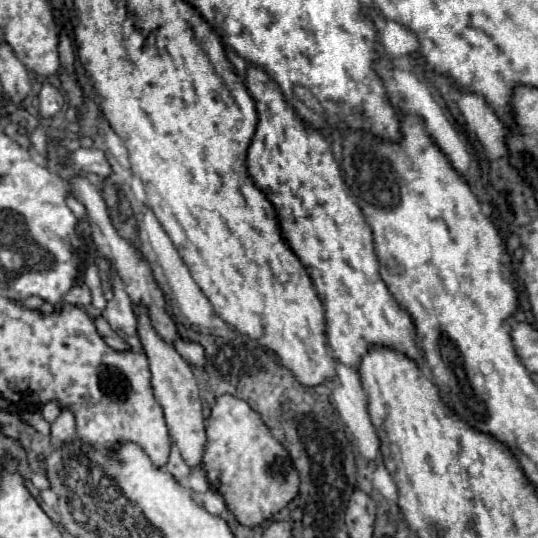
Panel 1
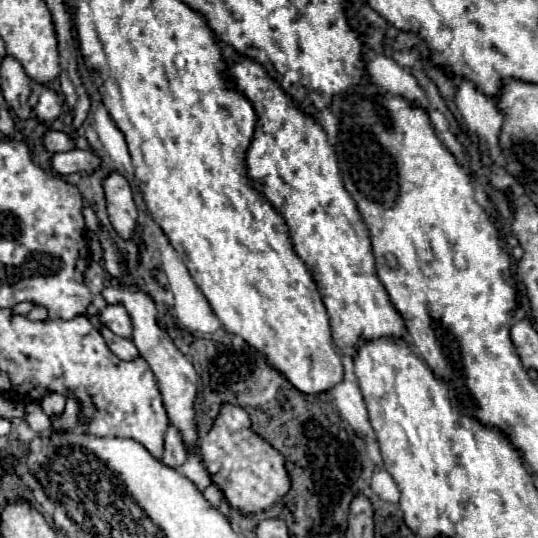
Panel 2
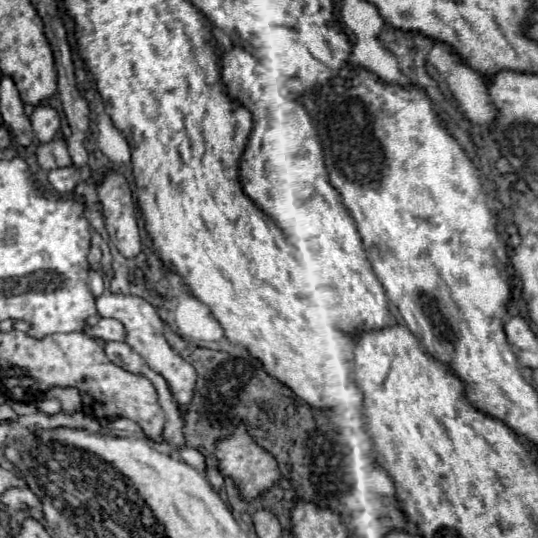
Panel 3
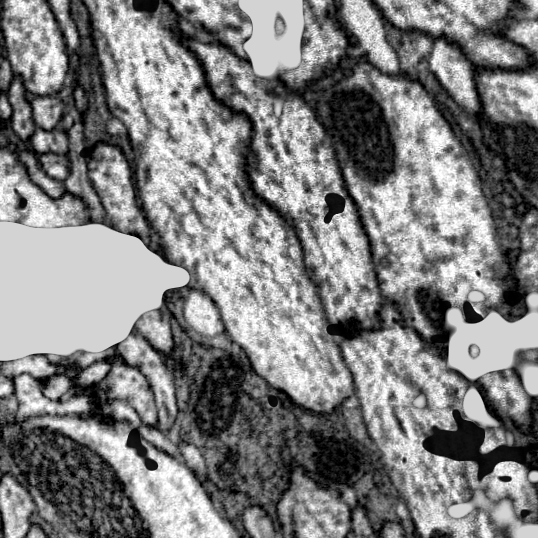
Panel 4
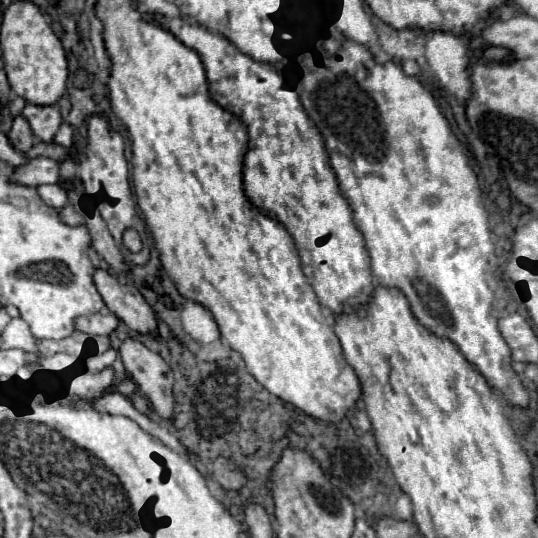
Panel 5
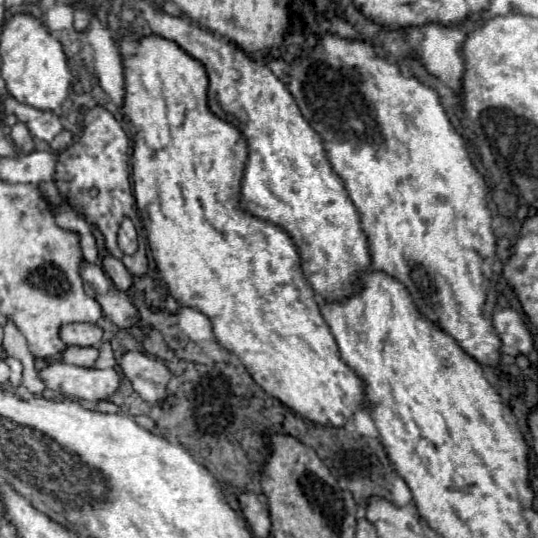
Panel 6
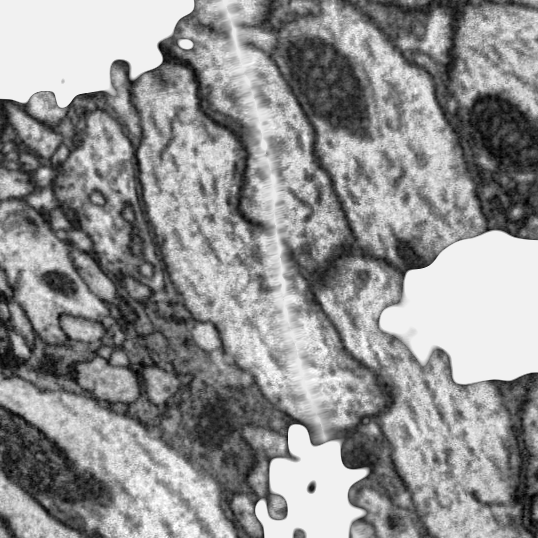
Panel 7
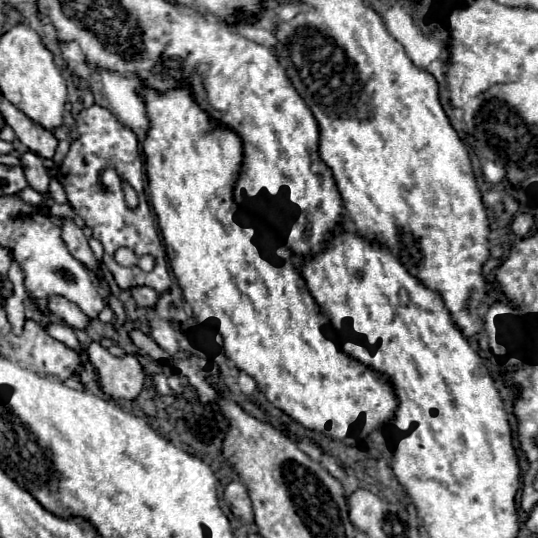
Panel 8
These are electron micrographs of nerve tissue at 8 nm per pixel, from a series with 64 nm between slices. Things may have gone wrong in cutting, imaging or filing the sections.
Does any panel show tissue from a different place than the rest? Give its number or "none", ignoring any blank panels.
none

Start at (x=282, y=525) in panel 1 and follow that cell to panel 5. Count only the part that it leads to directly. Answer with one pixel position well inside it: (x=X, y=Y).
(x=262, y=530)

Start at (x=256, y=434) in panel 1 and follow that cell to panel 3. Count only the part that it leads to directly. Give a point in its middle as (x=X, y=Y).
(x=254, y=472)

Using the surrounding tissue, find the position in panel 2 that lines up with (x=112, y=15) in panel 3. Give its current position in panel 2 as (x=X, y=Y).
(x=113, y=12)

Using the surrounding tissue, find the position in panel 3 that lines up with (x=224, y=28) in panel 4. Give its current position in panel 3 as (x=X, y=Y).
(x=236, y=24)

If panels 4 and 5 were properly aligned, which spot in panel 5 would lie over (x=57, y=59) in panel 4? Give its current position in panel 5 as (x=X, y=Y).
(x=54, y=63)

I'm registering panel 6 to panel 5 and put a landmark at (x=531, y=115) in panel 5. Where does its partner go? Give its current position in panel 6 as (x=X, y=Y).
(x=535, y=115)

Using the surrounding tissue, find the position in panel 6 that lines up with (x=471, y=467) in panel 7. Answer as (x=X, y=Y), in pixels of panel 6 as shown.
(x=474, y=459)

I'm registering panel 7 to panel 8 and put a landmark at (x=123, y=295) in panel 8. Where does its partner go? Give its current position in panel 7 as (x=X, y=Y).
(x=124, y=302)

